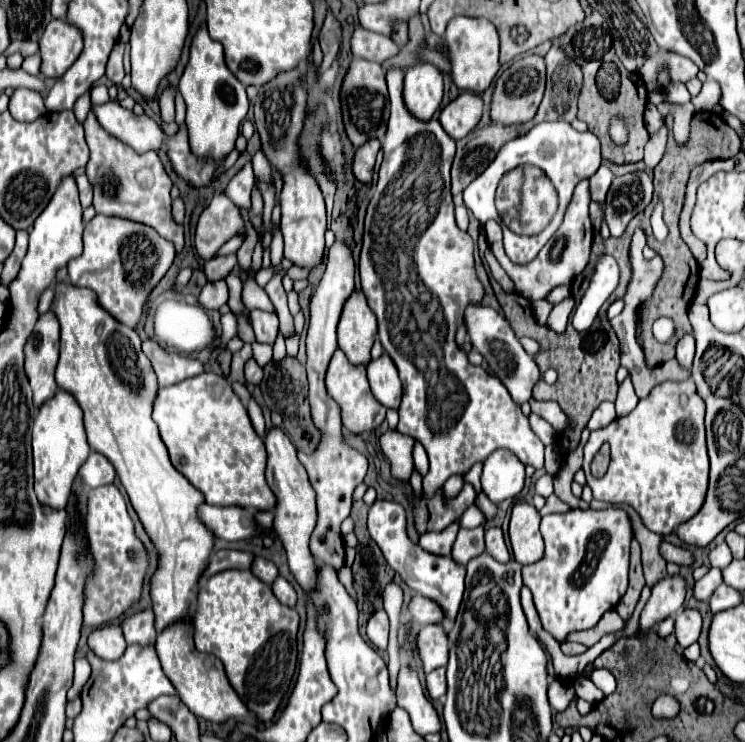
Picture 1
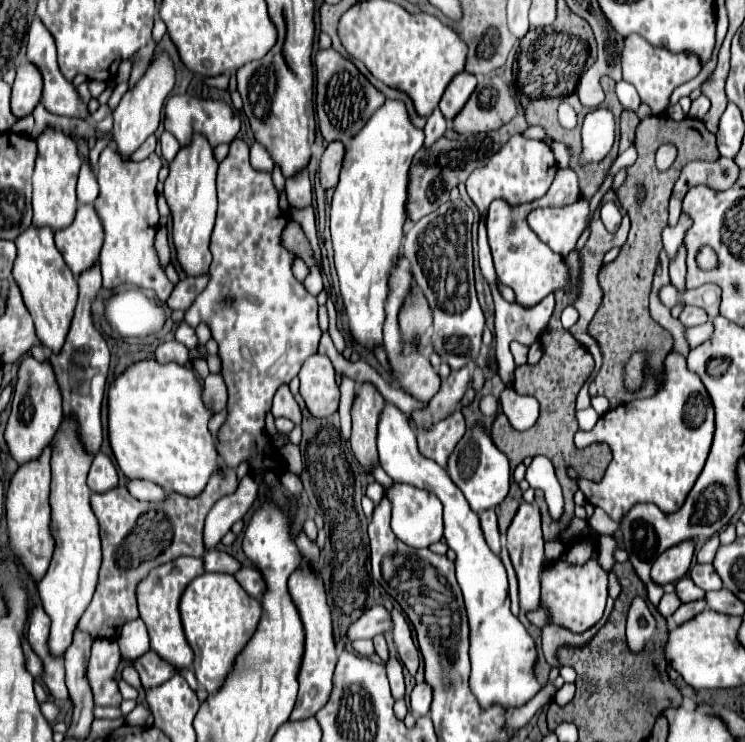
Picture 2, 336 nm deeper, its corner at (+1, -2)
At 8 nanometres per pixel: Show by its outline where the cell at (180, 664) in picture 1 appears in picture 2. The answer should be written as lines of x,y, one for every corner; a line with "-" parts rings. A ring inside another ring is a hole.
183,556
177,558
175,562
157,566
155,570
151,570
151,574
147,574
147,578
143,578
143,582
139,582
137,586
137,606
139,606
139,618
145,622
149,636
153,638
151,648
165,658
167,662
171,662
175,668
189,668
193,662
193,650
189,650
189,644
185,640
183,634
183,626
181,626
181,616
179,616
179,598
185,590
185,586
201,576
203,570
203,560
201,558
191,558
191,556

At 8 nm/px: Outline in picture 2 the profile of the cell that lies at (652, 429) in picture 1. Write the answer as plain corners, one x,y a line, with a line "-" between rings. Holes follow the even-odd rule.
671,352
665,360
663,388
643,400
633,400
599,416
593,430
575,434
575,446
607,442
613,460
601,482
579,478
579,490
593,506
603,508
615,522
639,502
653,502
663,512
677,512
699,478
715,430
715,412
701,378
687,368
685,356

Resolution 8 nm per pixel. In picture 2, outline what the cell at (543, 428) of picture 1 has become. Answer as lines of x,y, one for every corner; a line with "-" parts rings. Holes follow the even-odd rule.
509,386
499,394
499,406
517,430
527,430
539,416
539,404
531,396
515,394

